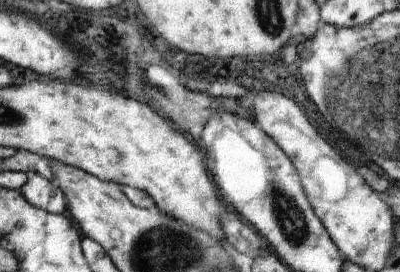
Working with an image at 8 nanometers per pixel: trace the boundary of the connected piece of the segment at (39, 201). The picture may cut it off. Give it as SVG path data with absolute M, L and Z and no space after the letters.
M30 174L20 191L31 204L40 210L54 214L62 214L66 210L63 190L52 186L50 180L42 175Z

